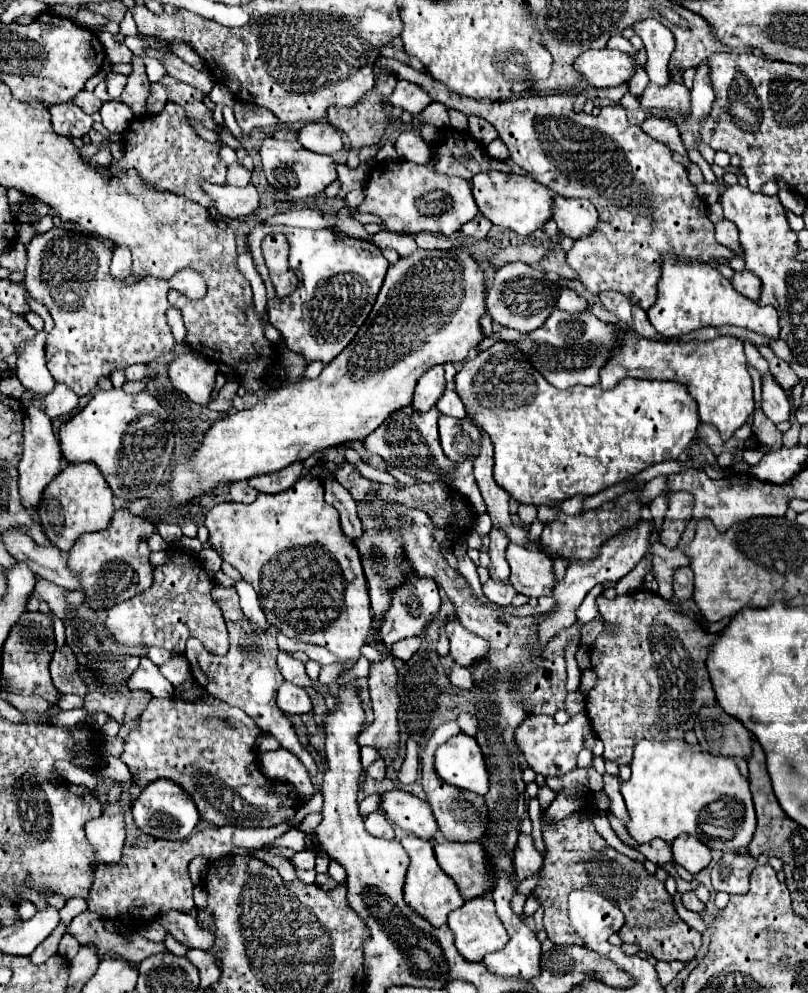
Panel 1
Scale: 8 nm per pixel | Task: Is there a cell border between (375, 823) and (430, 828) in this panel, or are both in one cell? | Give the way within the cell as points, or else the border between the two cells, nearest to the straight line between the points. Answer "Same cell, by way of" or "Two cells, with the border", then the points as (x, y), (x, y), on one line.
Two cells, with the border (380, 810), (383, 811), (383, 813), (391, 820), (391, 823), (393, 823), (393, 825), (397, 828)

